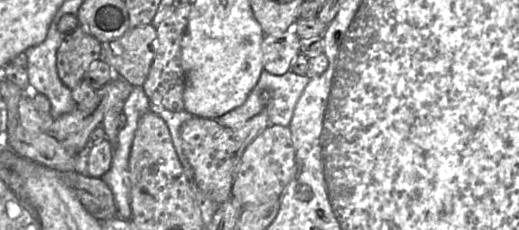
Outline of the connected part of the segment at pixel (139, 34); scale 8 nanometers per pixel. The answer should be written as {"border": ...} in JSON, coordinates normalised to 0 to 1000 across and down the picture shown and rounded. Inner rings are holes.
{"border":[[[293,104],[250,122],[231,165],[197,187],[193,261],[258,378],[274,374],[301,239],[303,174]]]}

